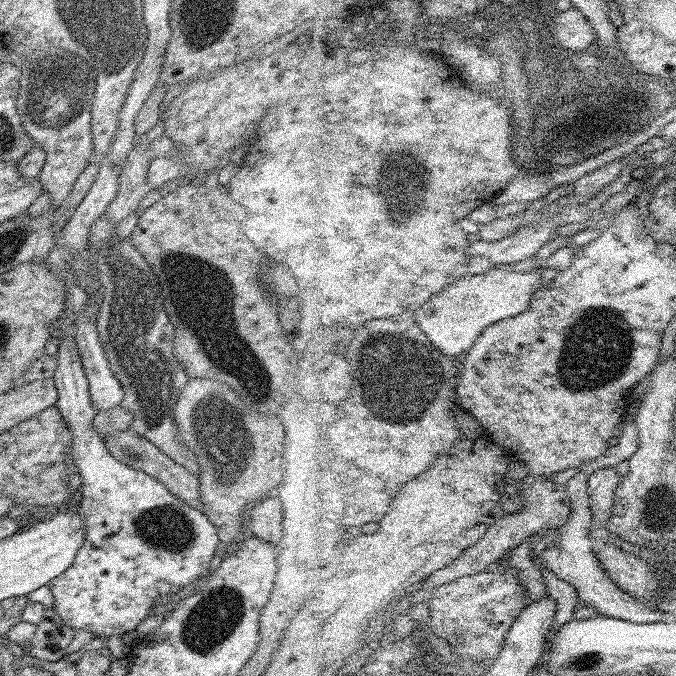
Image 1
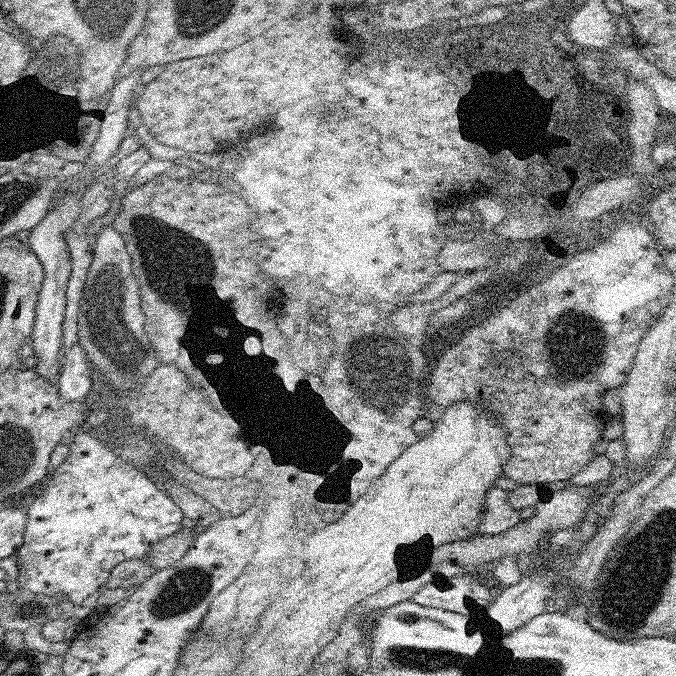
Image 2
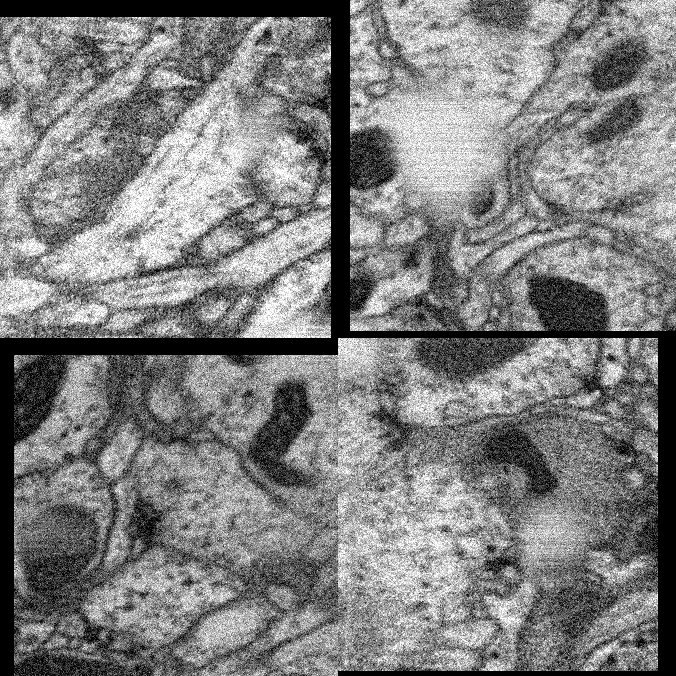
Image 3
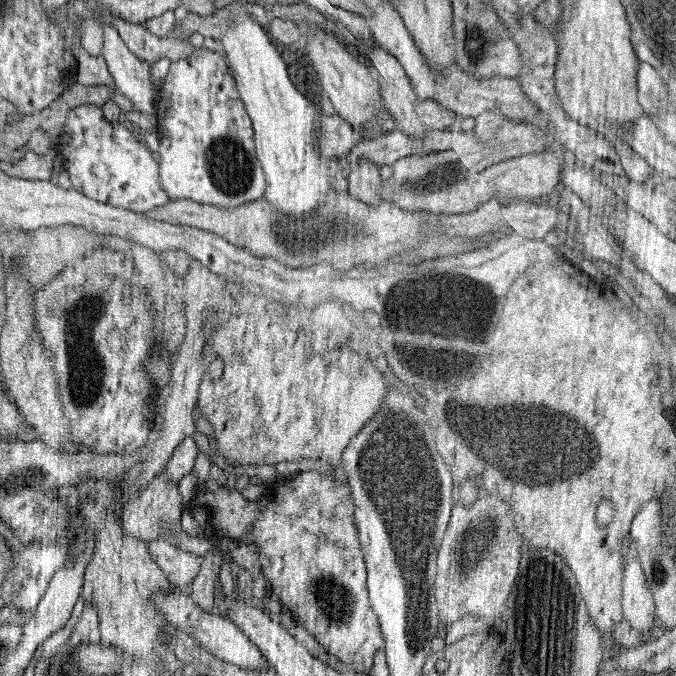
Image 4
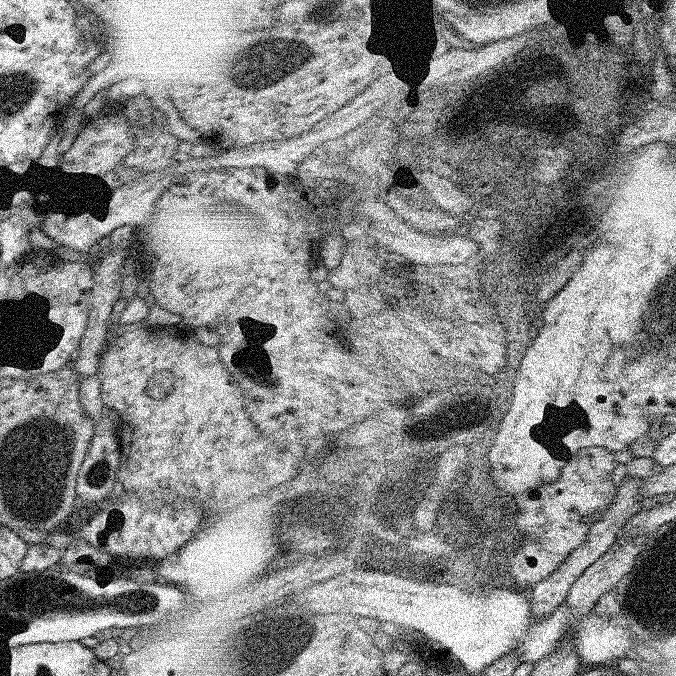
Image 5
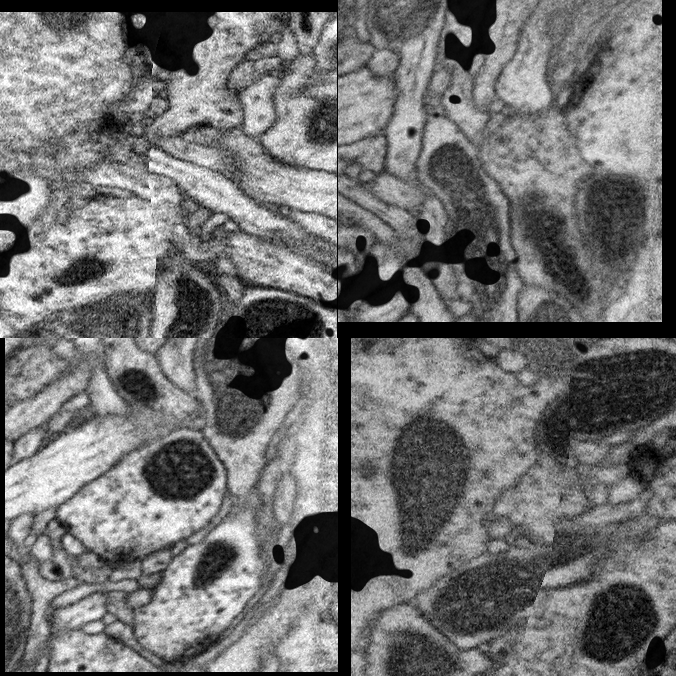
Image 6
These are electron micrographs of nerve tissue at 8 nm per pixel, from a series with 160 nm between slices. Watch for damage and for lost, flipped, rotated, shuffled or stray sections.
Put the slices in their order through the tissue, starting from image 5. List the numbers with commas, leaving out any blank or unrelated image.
5, 3, 2, 1, 6, 4

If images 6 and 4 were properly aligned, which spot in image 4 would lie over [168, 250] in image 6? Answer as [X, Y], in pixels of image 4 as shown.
[61, 462]

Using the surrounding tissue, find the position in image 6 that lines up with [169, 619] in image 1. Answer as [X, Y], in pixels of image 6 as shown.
[171, 558]

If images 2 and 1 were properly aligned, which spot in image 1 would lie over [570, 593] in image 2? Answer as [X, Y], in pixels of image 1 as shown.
[603, 589]

